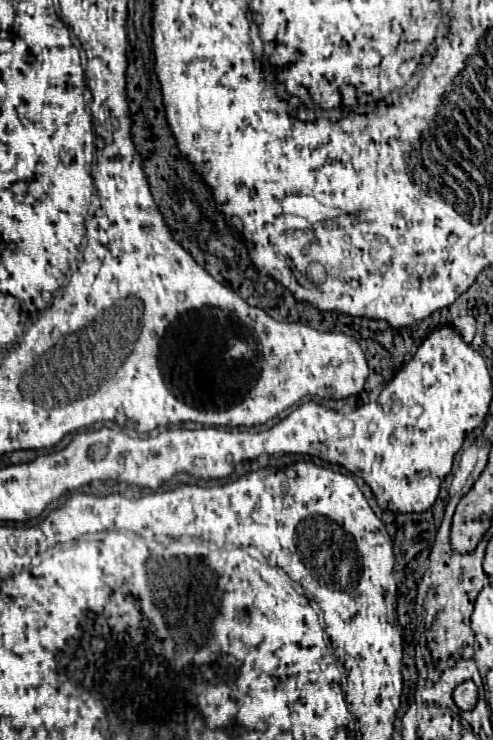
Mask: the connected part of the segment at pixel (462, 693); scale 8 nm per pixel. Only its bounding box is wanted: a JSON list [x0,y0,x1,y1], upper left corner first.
[453,680,477,710]

